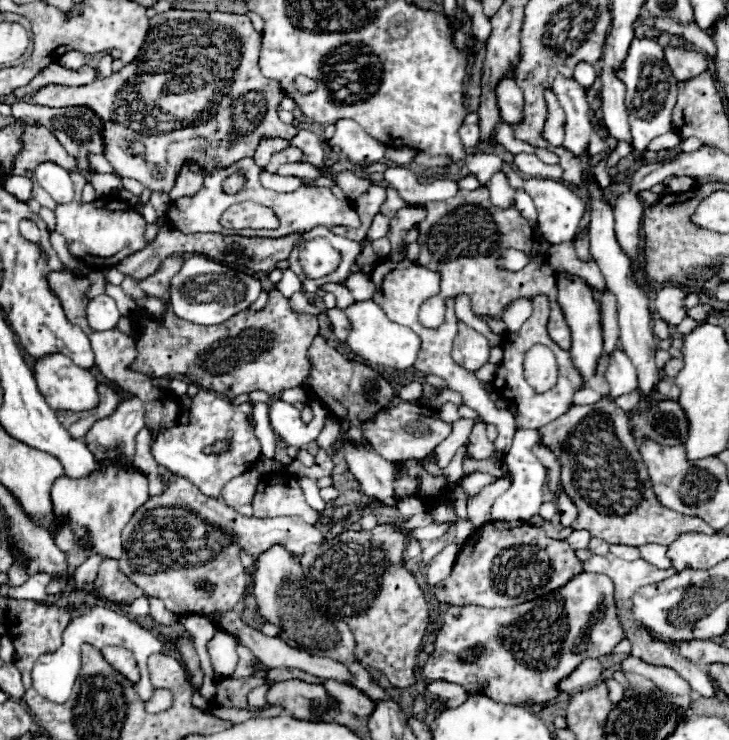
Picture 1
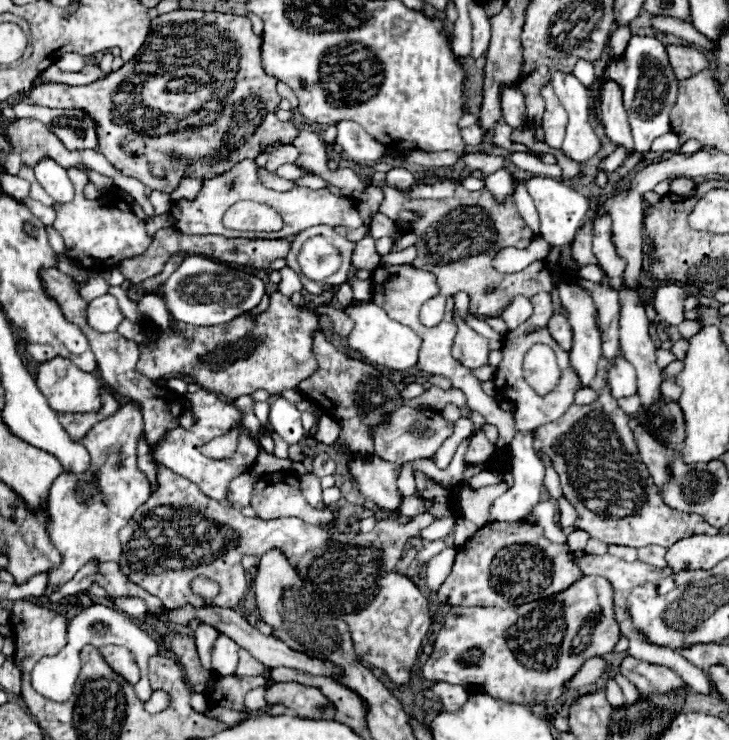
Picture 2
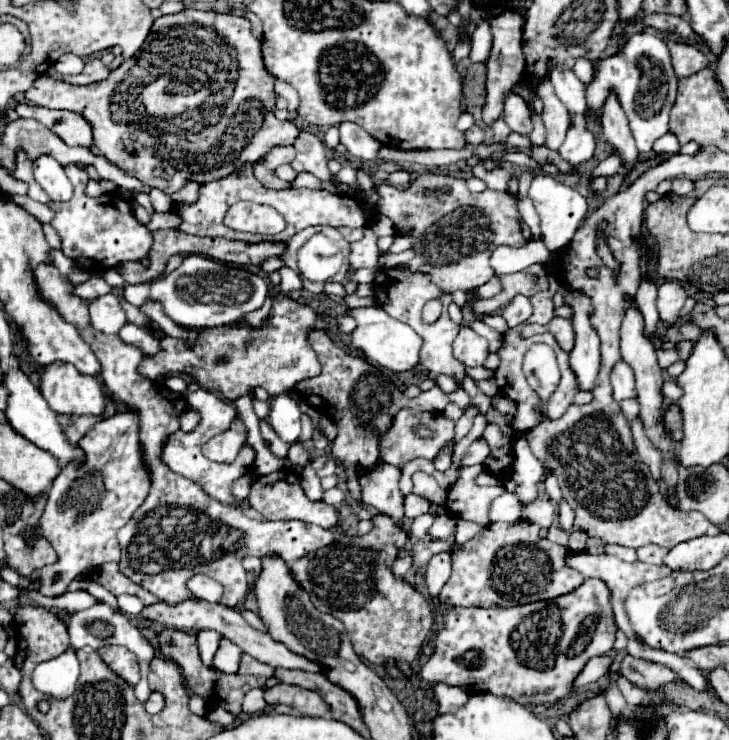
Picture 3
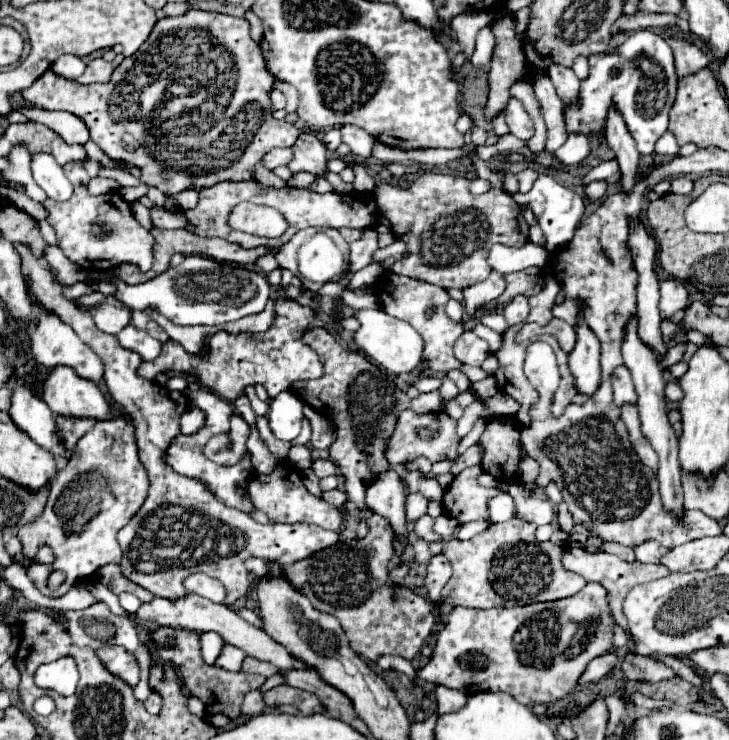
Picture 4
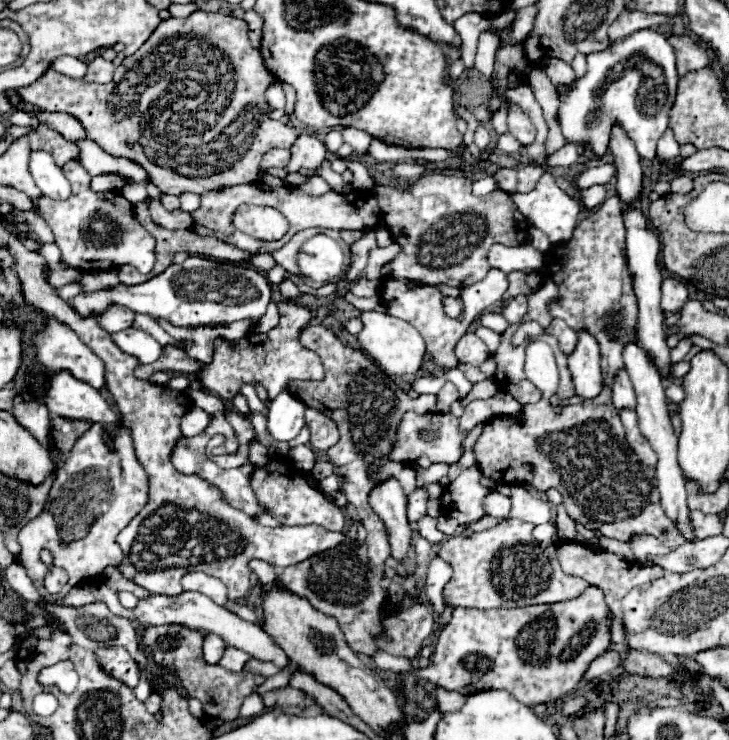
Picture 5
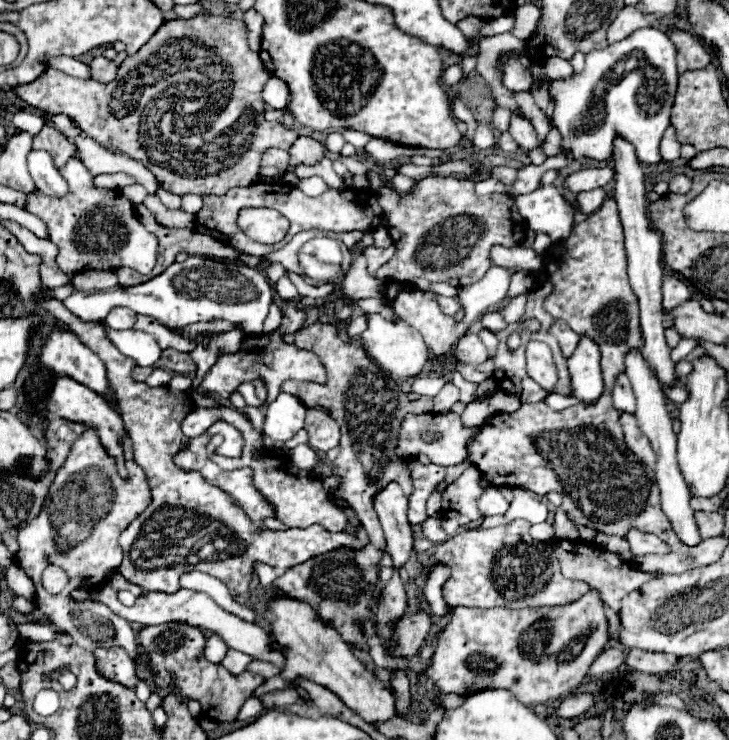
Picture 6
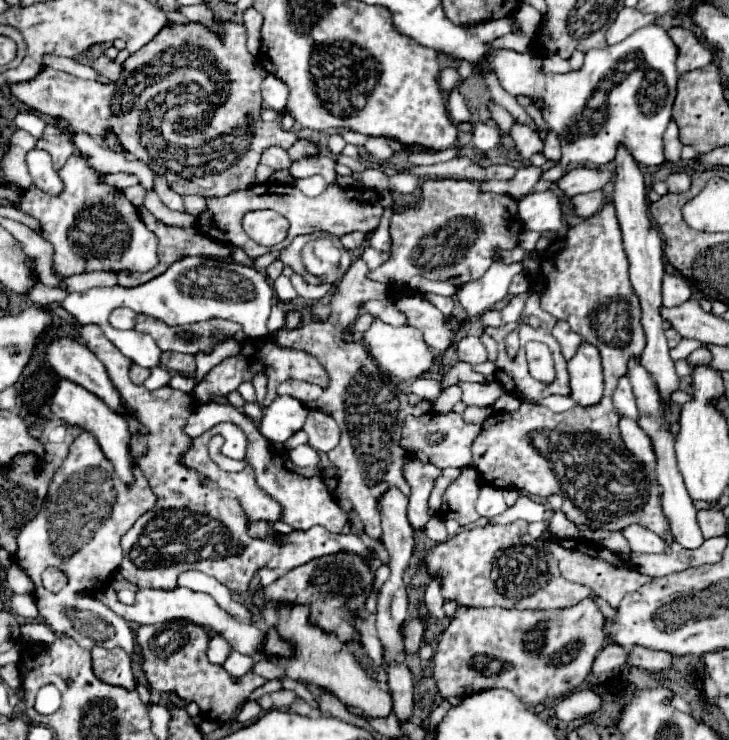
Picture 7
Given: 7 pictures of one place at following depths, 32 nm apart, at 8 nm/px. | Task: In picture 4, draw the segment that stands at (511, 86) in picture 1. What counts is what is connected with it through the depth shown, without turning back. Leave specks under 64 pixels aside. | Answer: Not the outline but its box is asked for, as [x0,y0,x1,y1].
[504,98,534,140]

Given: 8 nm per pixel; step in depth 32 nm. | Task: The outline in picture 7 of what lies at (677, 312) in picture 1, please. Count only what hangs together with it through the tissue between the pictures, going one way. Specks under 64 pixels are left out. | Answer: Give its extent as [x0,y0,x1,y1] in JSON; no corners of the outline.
[662,274,692,308]

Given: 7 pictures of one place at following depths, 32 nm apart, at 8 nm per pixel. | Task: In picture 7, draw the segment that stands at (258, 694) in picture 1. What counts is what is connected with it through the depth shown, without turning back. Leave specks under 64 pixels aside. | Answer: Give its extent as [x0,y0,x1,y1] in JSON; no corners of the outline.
[238,700,262,722]

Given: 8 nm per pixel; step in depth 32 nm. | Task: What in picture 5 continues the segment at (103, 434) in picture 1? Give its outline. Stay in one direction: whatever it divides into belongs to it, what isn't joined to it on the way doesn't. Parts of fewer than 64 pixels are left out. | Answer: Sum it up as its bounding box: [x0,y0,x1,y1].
[18,420,148,600]

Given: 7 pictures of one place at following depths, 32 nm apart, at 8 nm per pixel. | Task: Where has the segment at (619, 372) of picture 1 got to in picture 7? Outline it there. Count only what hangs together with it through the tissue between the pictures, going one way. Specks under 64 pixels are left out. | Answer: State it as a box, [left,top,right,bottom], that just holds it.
[614,376,638,418]

